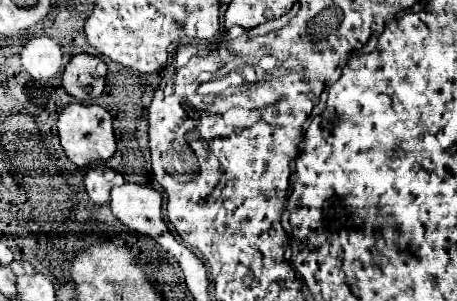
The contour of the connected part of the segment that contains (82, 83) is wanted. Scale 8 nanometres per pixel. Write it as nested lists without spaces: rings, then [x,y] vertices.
[[[86,53],[72,57],[62,73],[62,89],[80,103],[100,97],[104,91],[104,81],[106,63]]]

